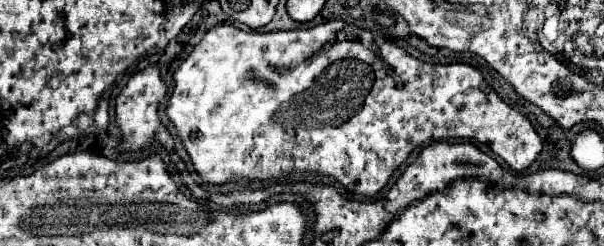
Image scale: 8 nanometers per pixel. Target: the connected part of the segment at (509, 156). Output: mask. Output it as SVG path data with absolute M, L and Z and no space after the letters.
M340 19L328 21L310 29L294 29L294 31L272 31L272 33L254 33L254 31L242 31L234 25L214 25L212 29L206 31L202 41L192 49L190 57L178 67L174 73L174 91L170 95L170 101L166 105L166 115L174 123L178 137L182 139L190 161L194 163L194 169L200 173L202 181L208 185L224 185L232 183L238 179L250 179L250 181L268 181L276 179L280 173L288 175L292 171L298 173L318 173L326 177L334 177L338 183L344 185L344 189L352 193L360 193L366 197L376 195L392 177L398 165L402 165L408 155L420 145L430 139L476 139L480 143L490 145L496 155L500 155L514 171L524 171L530 167L536 157L542 151L542 139L530 125L530 121L516 109L508 107L492 87L486 85L484 77L480 75L478 69L466 65L466 63L452 63L452 65L434 65L434 63L424 63L412 55L408 55L404 49L398 45L390 43L384 39L384 35L358 29L354 25L348 25Z

